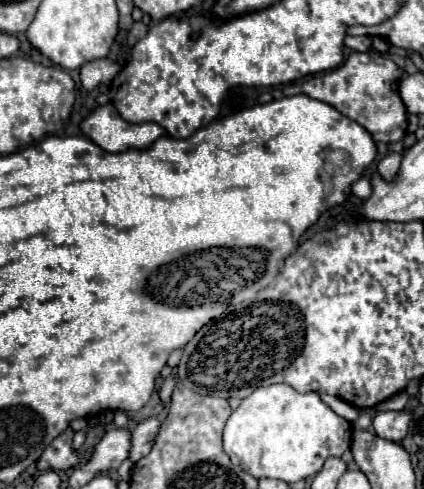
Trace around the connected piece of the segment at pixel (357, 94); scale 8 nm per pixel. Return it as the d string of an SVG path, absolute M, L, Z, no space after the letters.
M364 51L364 53L352 53L346 61L346 71L344 69L332 69L322 75L314 75L306 81L290 83L284 87L284 95L308 95L312 99L324 101L338 111L346 111L346 117L354 119L360 123L372 137L374 141L384 141L384 143L394 143L400 141L406 135L406 107L398 93L394 91L394 83L400 79L400 71L394 61L384 59L376 51Z

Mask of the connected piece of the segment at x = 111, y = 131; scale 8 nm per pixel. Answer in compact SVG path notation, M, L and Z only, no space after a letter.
M106 103L92 111L80 123L80 131L108 153L128 151L132 147L150 147L152 139L158 139L166 133L156 123L126 123L112 103Z

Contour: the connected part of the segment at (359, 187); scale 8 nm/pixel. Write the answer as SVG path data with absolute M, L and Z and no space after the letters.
M366 177L358 179L358 181L352 185L352 193L354 193L356 197L360 197L360 199L368 199L368 197L372 195L372 185L370 185L370 181L368 181Z

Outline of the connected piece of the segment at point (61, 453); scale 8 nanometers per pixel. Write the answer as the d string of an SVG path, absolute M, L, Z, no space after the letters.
M68 429L62 435L58 435L42 453L38 459L38 469L68 469L74 467L80 457L72 449L72 435L74 431Z

